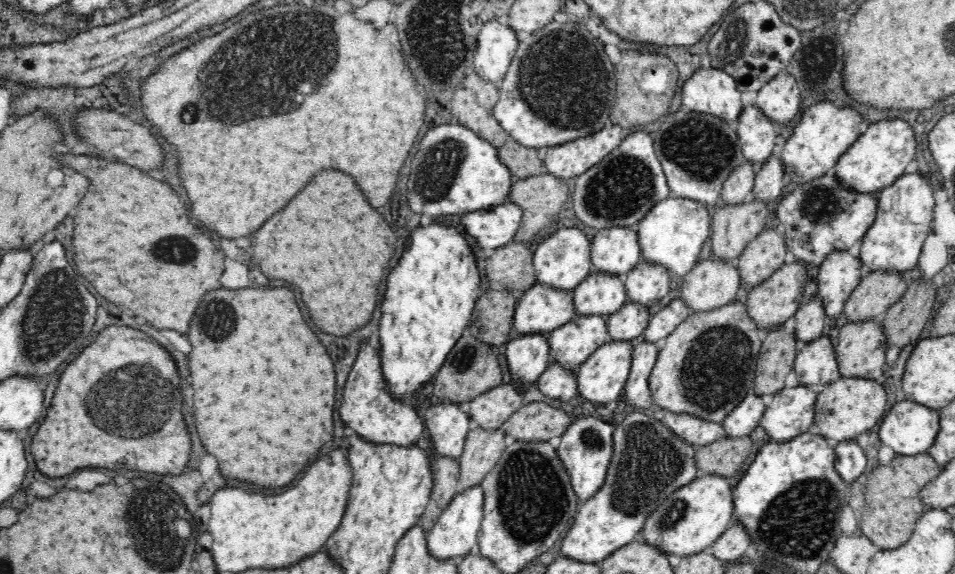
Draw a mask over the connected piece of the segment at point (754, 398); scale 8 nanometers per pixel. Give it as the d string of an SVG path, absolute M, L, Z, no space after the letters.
M750 392L736 408L724 418L722 425L728 437L750 436L754 428L761 422L764 414L764 403L762 397Z

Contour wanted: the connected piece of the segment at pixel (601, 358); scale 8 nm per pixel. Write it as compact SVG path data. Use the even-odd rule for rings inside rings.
M610 340L598 346L598 350L594 350L594 354L590 354L586 362L582 362L576 370L577 390L580 396L596 404L620 401L620 395L623 394L623 388L630 372L632 357L633 347L630 340L620 340L620 342Z

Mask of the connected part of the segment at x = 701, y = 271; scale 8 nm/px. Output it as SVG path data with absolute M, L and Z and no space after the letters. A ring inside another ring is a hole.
M712 254L683 276L681 300L691 312L710 312L735 300L741 288L736 261L722 262Z

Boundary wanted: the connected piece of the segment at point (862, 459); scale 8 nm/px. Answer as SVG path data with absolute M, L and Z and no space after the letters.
M855 440L836 442L835 469L844 482L854 482L866 470L866 454Z

